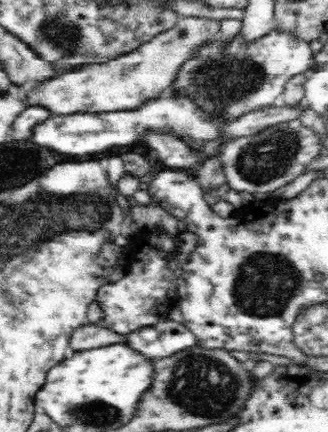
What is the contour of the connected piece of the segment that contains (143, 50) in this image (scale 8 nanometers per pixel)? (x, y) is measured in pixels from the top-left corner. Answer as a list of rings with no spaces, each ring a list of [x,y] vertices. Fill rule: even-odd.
[[[181,17],[169,27],[169,30],[152,36],[147,42],[142,42],[135,50],[118,54],[109,62],[86,63],[73,67],[69,72],[60,73],[57,77],[46,79],[40,85],[29,89],[27,105],[43,105],[51,109],[52,114],[67,114],[73,111],[93,111],[96,113],[113,112],[116,110],[137,110],[147,102],[164,96],[170,91],[172,82],[177,76],[177,70],[185,59],[203,41],[208,41],[220,35],[220,23],[205,17]]]

